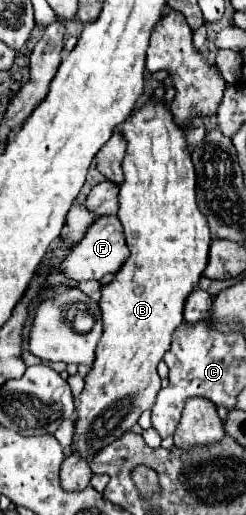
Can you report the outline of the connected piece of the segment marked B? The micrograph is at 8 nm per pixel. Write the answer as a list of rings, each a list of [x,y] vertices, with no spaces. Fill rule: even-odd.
[[[156,98],[146,100],[130,114],[130,118],[126,118],[120,132],[128,146],[122,162],[126,180],[120,188],[118,220],[122,222],[130,256],[116,272],[114,280],[102,286],[100,310],[104,320],[104,334],[96,348],[94,366],[84,378],[86,386],[78,398],[80,404],[76,408],[72,450],[88,462],[102,448],[106,448],[108,442],[114,442],[124,432],[128,432],[138,422],[142,412],[154,406],[160,392],[160,376],[156,366],[168,352],[174,330],[184,322],[184,302],[206,268],[208,246],[212,242],[206,218],[202,218],[202,212],[196,204],[196,174],[190,160],[188,142],[184,138],[186,134],[174,122],[166,104]]]

